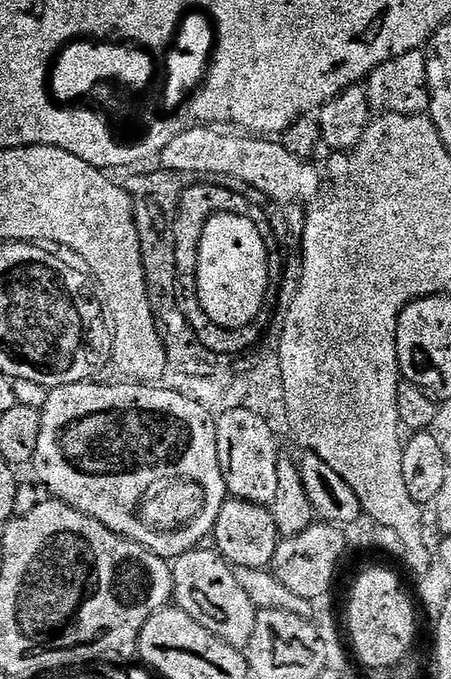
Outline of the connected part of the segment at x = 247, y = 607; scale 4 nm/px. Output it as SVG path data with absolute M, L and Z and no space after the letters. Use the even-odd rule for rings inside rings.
M196 548L193 552L182 553L176 561L173 559L170 567L175 607L190 614L198 626L210 630L210 634L222 638L230 646L247 649L258 609L246 598L242 586L238 586L233 565L215 550L207 552L204 548Z

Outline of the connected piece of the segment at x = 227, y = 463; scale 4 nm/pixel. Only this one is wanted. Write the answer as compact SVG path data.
M232 409L219 413L215 421L218 462L228 487L228 496L251 504L271 505L278 494L278 462L281 453L276 453L278 437L272 432L267 419L246 409Z

